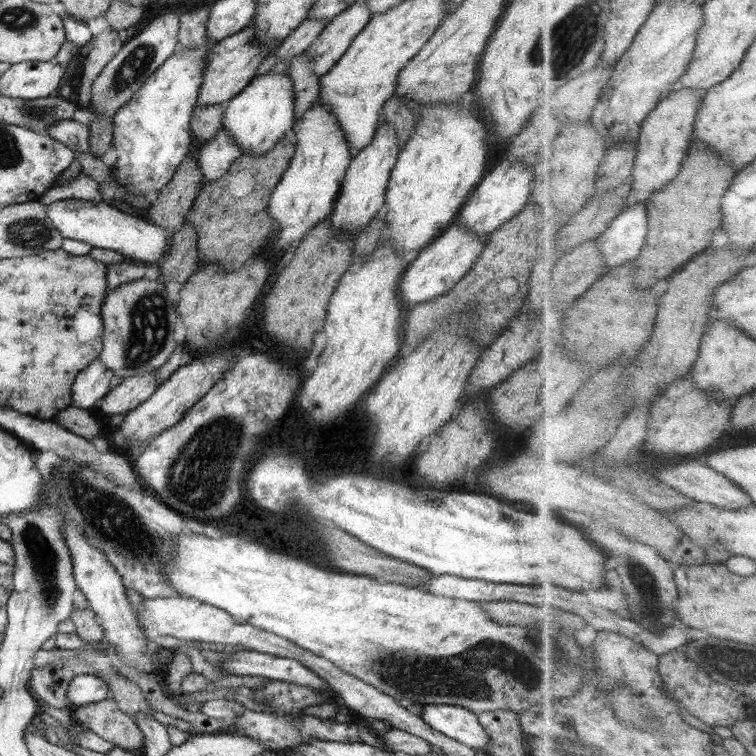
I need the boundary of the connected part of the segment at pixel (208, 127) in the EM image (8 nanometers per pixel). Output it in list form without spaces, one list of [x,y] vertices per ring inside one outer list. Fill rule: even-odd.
[[[196,105],[190,120],[191,133],[198,140],[209,141],[222,129],[224,105]]]

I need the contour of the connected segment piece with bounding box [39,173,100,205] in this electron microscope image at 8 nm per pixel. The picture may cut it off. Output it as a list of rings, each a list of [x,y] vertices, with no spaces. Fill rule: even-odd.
[[[82,173],[67,185],[50,187],[42,194],[39,201],[43,205],[48,205],[59,200],[66,200],[67,198],[80,198],[92,201],[100,199],[98,182]]]

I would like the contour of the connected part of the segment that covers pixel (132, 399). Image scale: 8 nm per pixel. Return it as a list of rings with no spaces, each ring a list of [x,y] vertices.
[[[157,370],[140,373],[133,377],[118,381],[98,404],[100,412],[108,416],[113,414],[126,414],[140,404],[146,402],[157,390]]]

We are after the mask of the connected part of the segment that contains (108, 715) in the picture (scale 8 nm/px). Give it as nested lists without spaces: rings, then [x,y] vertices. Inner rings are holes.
[[[115,698],[73,707],[74,718],[80,720],[86,730],[92,730],[100,738],[113,742],[120,748],[140,752],[144,744],[143,732],[135,719],[118,708]]]

